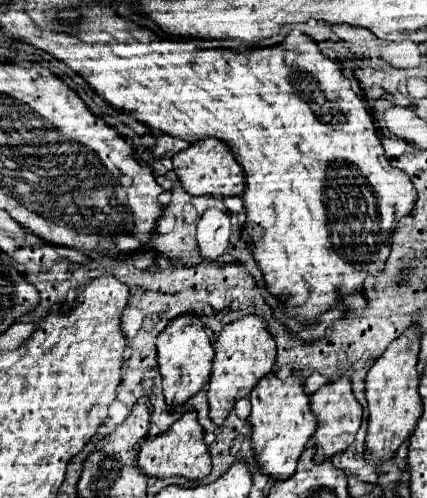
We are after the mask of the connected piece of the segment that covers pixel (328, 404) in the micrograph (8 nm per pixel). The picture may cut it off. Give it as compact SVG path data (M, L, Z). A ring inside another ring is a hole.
M341 377L333 383L323 385L315 395L311 395L311 411L317 417L317 431L313 433L313 445L315 445L313 459L315 463L321 463L337 453L343 453L353 443L355 433L361 427L363 409L351 391L351 379Z

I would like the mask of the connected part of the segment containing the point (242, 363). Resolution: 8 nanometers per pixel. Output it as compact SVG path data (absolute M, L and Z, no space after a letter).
M241 317L233 323L229 323L215 341L215 359L213 359L213 371L209 379L207 399L209 399L209 417L211 421L221 427L223 421L229 417L229 413L235 407L235 401L239 397L249 397L251 389L257 385L257 381L271 373L275 363L275 339L271 339L265 321L259 317Z

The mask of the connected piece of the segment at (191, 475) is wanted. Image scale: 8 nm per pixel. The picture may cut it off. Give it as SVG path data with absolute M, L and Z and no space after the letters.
M195 411L183 413L183 417L179 421L175 421L167 433L157 435L155 439L145 439L141 443L139 449L139 471L147 477L173 477L173 475L181 475L189 481L197 481L203 479L211 473L211 455L209 455L209 447L203 443L203 429L197 423L197 415Z

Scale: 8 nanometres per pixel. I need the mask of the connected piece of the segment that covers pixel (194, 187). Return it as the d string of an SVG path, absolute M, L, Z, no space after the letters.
M201 139L189 149L173 157L173 171L177 173L183 189L191 195L213 195L213 197L235 197L245 191L245 175L241 165L235 161L231 149L219 139Z

